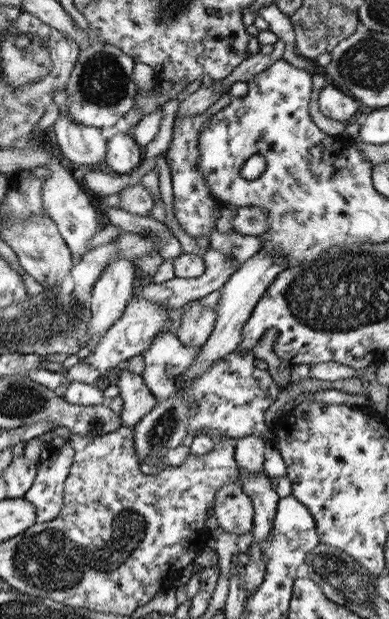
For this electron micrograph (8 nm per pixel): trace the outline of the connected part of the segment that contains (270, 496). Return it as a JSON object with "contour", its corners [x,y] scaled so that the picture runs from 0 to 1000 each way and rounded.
{"contour":[[[612,763],[612,779],[622,795],[643,806],[648,814],[648,855],[650,874],[661,879],[679,874],[699,855],[699,838],[710,829],[715,800],[694,790],[692,774],[679,764],[627,767]]]}

